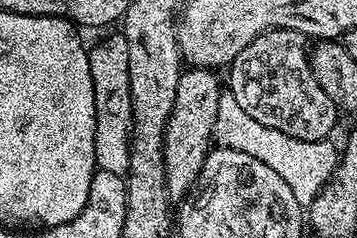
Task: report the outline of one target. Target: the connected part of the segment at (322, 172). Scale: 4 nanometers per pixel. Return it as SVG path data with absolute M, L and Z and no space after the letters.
M230 92L220 93L217 104L217 120L215 121L214 141L225 148L233 148L237 152L245 152L261 160L261 164L269 164L289 188L293 188L293 196L297 196L300 204L310 204L325 188L325 184L339 167L340 151L331 140L306 142L293 136L285 136L285 132L277 132L277 128L265 128L265 124L257 124Z

